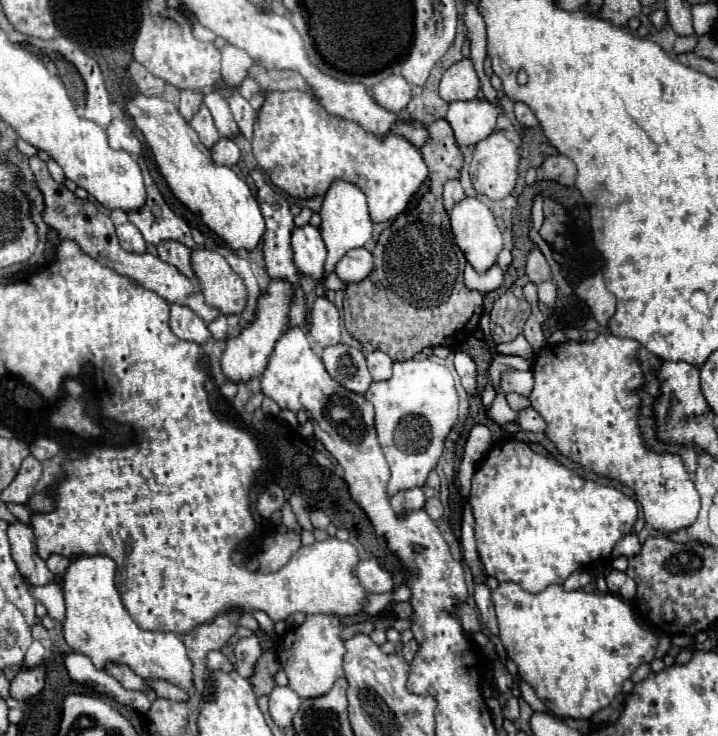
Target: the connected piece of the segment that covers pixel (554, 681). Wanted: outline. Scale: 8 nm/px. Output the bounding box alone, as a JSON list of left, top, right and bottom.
[491,582,657,720]

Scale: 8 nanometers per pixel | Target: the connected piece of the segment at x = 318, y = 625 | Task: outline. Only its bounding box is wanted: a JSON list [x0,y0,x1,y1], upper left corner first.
[277,614,345,698]

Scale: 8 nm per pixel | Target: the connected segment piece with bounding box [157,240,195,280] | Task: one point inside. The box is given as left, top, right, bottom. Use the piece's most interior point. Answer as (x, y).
(172, 252)

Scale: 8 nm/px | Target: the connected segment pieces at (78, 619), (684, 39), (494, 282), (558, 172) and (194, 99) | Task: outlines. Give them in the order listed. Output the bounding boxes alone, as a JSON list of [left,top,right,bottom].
[[63,556,193,690],[673,36,697,54],[465,264,503,294],[543,156,575,186],[179,90,205,122]]

